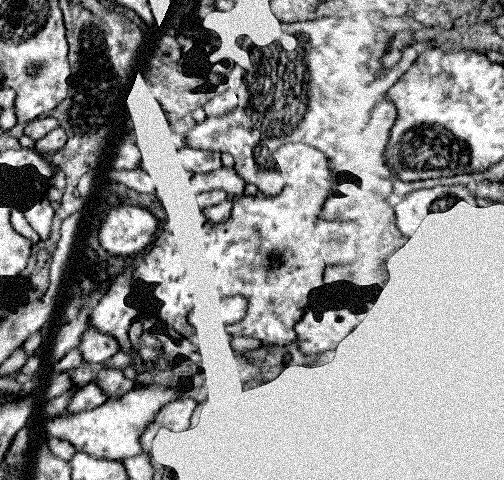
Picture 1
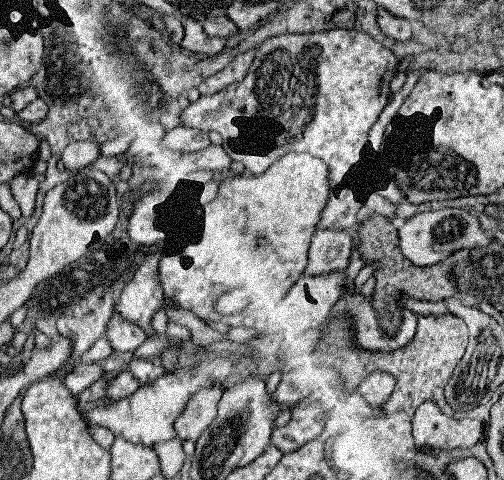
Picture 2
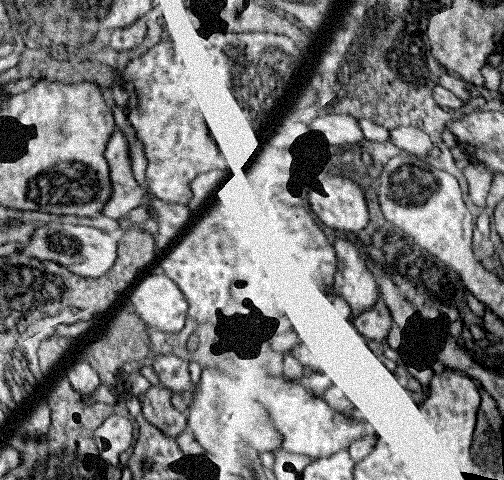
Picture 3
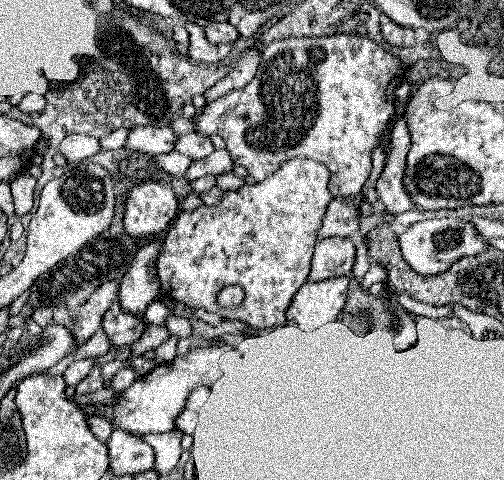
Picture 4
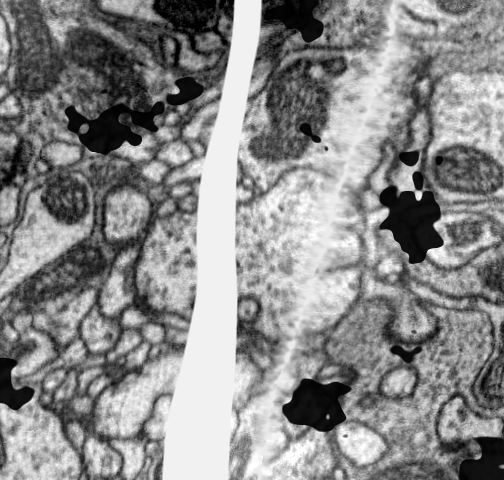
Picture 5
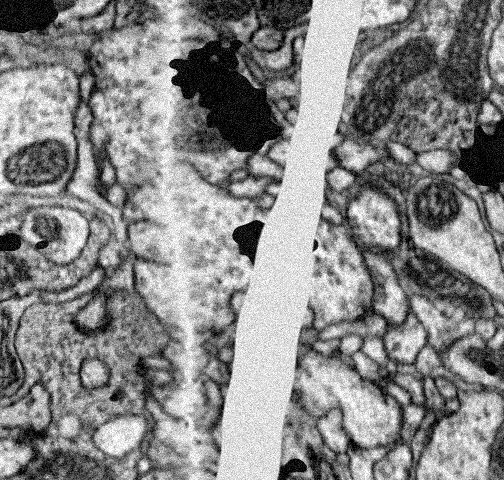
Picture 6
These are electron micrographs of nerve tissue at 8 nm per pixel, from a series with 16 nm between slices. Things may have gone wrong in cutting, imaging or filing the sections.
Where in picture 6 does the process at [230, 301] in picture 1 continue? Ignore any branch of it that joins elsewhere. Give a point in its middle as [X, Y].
[372, 418]

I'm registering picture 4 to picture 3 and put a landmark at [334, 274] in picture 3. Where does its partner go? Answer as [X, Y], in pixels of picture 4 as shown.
[159, 279]

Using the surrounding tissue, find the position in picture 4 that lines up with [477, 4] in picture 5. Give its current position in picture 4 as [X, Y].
[455, 11]

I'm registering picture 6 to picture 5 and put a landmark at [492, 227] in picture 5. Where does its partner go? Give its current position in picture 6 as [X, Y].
[17, 220]

